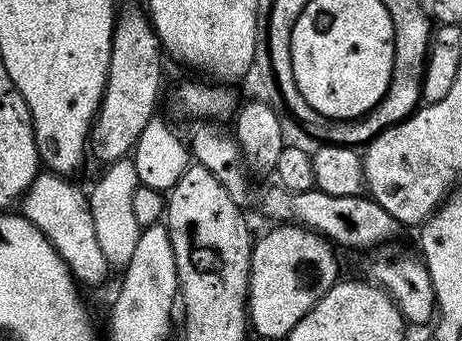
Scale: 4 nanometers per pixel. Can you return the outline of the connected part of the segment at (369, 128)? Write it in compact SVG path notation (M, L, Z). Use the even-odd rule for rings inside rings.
M397 35L394 39L393 76L390 79L389 89L378 106L362 119L335 125L333 141L343 146L360 146L369 143L384 129L406 120L419 107L422 100L422 82L425 75L424 59L427 51L428 41L424 38L411 43L408 38Z

